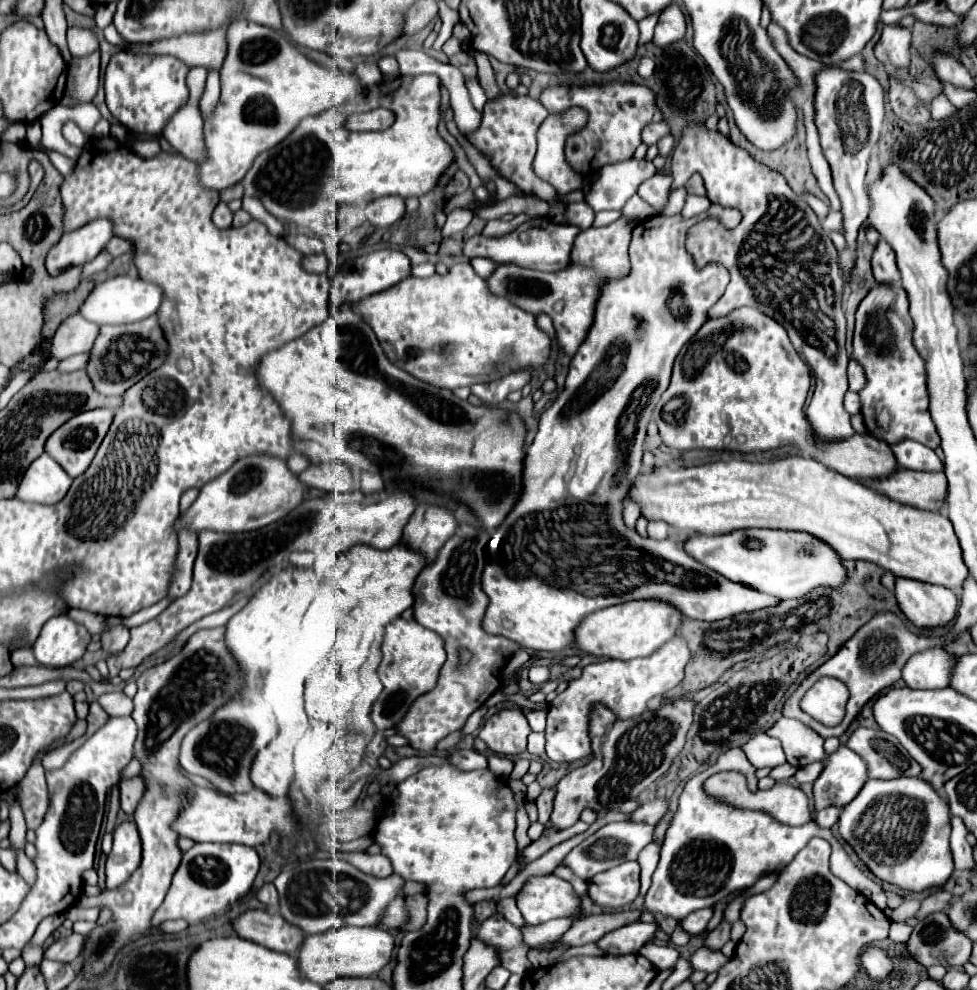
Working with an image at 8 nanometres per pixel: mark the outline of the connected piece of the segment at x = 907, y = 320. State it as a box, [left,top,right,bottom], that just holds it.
[853,286,939,448]

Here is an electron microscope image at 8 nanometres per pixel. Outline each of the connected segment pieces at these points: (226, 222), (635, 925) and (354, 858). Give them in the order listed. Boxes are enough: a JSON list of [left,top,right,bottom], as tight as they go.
[[213,202,233,228],[595,922,657,956],[341,852,393,876]]

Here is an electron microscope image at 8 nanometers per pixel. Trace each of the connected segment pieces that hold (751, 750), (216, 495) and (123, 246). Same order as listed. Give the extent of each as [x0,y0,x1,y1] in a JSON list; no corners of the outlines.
[[741,732,785,768],[175,456,305,534],[105,236,133,258]]

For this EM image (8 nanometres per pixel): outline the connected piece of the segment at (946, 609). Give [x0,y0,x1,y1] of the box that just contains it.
[895,578,957,628]

